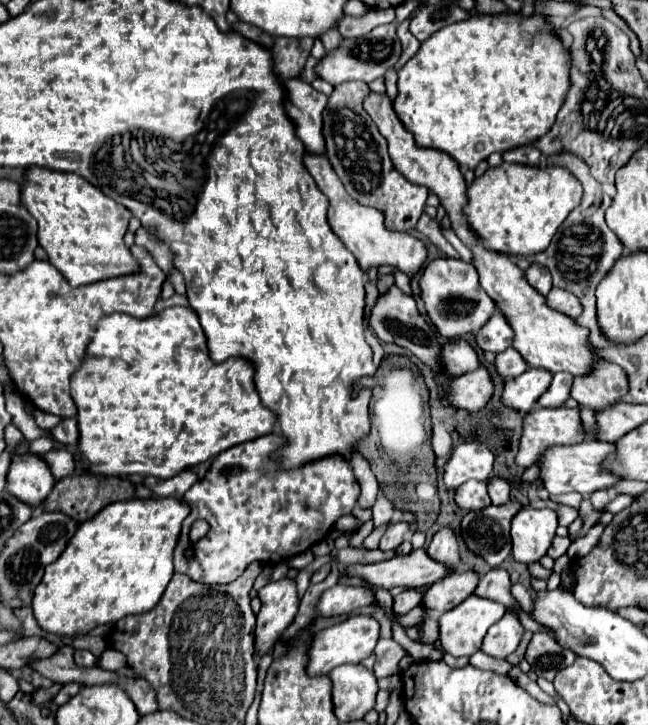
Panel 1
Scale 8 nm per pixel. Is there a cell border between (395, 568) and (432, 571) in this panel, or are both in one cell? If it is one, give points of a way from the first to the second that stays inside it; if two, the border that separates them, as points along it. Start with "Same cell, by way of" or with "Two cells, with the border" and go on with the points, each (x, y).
Same cell, by way of (414, 572)

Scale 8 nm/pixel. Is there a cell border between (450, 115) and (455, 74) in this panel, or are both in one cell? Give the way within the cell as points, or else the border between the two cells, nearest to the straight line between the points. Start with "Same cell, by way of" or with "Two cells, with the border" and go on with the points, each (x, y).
Same cell, by way of (449, 112), (456, 93), (461, 84)

